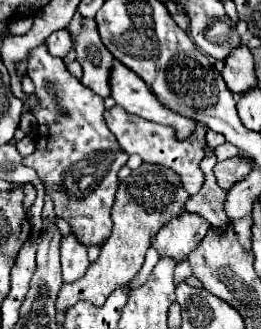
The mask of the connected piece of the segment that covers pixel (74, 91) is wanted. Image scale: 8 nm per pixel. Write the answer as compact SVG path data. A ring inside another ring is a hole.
M39 44L37 48L29 50L29 66L27 66L27 74L31 76L33 84L35 84L35 94L39 96L41 100L41 106L33 112L35 118L37 118L37 124L39 124L39 134L37 138L45 140L45 150L35 150L31 156L23 158L23 164L25 166L31 166L33 170L37 170L39 178L43 180L45 184L45 190L47 194L53 198L53 204L55 204L55 214L57 218L63 218L71 224L71 230L75 234L75 238L89 246L89 244L103 244L109 234L111 234L111 218L109 218L109 212L111 212L111 206L113 206L113 198L115 198L115 192L117 192L117 186L119 186L119 180L117 180L117 172L121 166L125 166L127 162L127 152L121 150L121 146L117 144L113 132L109 132L105 120L103 120L103 98L97 96L93 90L85 88L77 78L73 78L63 60L61 58L53 58L47 50L47 44ZM99 164L99 180L93 180L93 176L96 168L92 165ZM76 171L76 174L81 176L79 180L67 180L69 172Z

